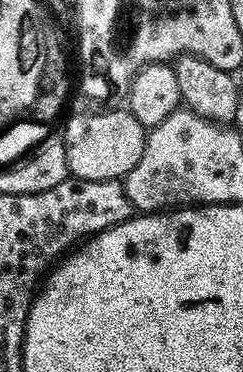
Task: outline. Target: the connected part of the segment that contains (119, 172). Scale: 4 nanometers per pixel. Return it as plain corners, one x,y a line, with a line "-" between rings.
130,110
103,111
100,115
75,115
67,123
67,128
61,131
63,144
65,145
65,157
67,158
68,172
76,179
88,179
89,181
105,181
113,179
122,180
141,161
141,153
145,149
147,131
137,121
137,117
131,115

